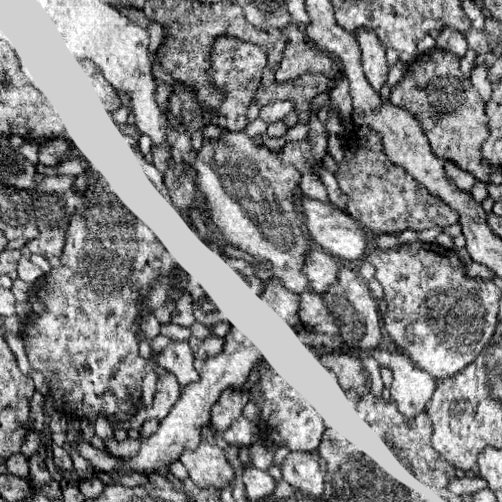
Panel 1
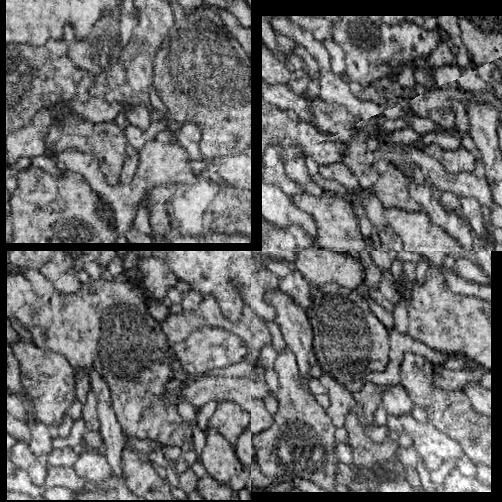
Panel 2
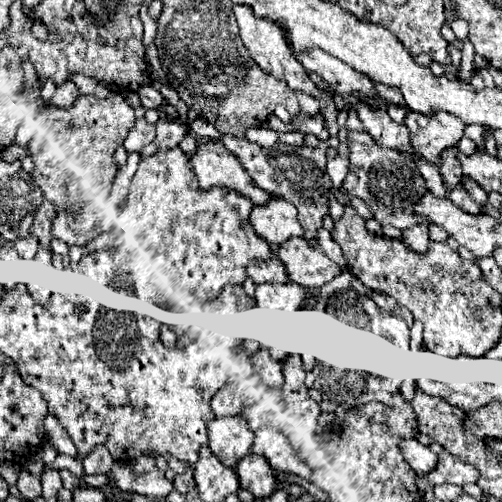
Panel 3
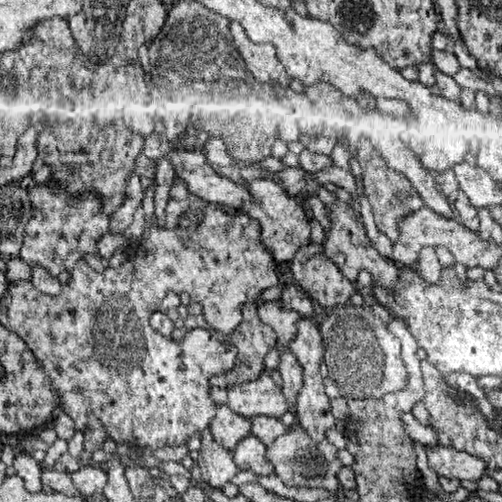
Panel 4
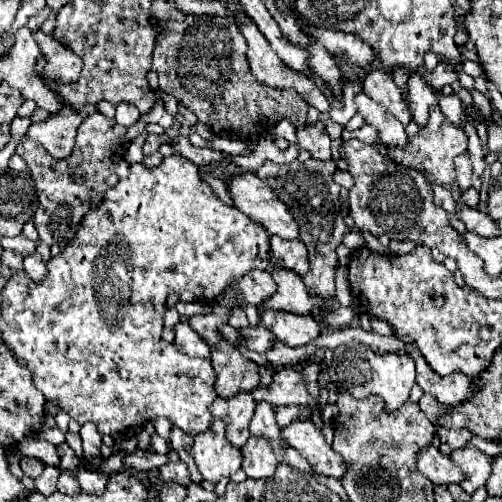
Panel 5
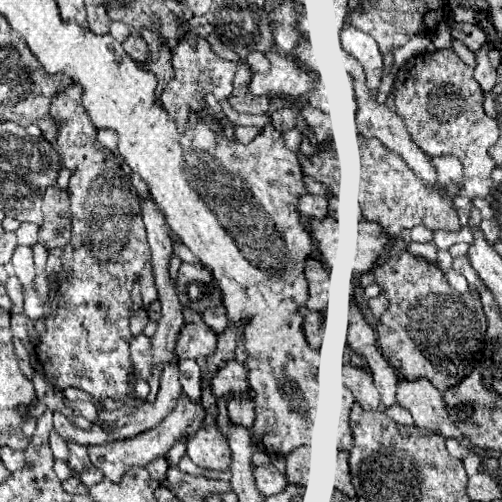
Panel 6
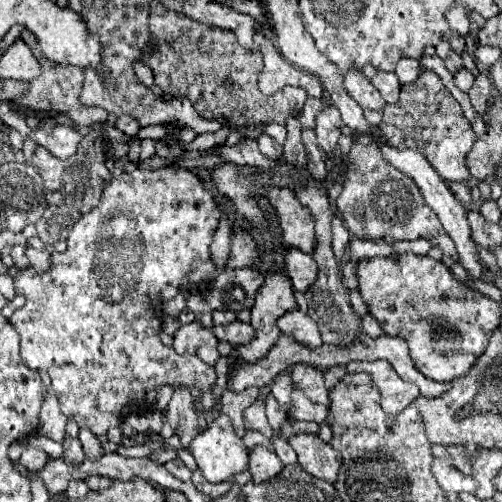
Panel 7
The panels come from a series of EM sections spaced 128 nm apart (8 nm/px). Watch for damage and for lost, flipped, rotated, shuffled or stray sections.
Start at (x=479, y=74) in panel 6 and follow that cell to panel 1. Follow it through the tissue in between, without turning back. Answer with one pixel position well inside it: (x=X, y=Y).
(x=481, y=84)

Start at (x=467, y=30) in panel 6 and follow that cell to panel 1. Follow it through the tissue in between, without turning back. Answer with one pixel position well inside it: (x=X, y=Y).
(x=477, y=40)

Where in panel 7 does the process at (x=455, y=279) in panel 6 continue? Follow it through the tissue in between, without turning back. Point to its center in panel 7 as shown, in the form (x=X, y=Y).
(x=489, y=291)

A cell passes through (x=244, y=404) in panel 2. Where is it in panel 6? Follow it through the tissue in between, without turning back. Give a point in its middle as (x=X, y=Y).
(x=358, y=380)

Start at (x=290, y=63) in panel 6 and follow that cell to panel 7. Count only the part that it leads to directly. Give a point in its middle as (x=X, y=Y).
(x=277, y=73)

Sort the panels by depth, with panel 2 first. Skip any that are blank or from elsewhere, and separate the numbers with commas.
2, 4, 3, 5, 7, 1, 6

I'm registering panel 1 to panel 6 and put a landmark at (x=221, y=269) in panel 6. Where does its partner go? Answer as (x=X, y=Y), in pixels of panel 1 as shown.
(x=243, y=260)

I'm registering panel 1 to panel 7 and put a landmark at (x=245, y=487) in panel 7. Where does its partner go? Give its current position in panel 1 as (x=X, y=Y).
(x=231, y=500)

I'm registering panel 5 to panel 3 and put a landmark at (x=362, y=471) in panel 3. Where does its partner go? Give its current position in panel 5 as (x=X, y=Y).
(x=372, y=465)

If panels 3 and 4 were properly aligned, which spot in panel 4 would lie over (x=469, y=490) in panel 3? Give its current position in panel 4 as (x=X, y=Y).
(x=483, y=485)

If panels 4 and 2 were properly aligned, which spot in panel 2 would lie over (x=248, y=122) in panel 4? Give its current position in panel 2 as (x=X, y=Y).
(x=238, y=121)

